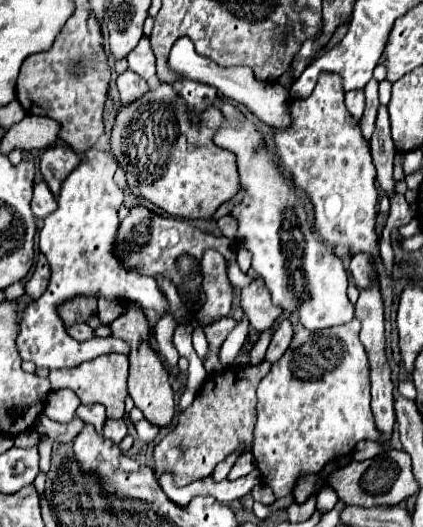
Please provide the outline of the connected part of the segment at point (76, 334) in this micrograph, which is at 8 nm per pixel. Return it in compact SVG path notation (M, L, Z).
M75 324L75 326L67 328L67 332L69 332L75 340L81 340L81 342L85 342L85 340L89 340L89 338L95 336L95 330L93 330L91 326L87 326L87 324Z

